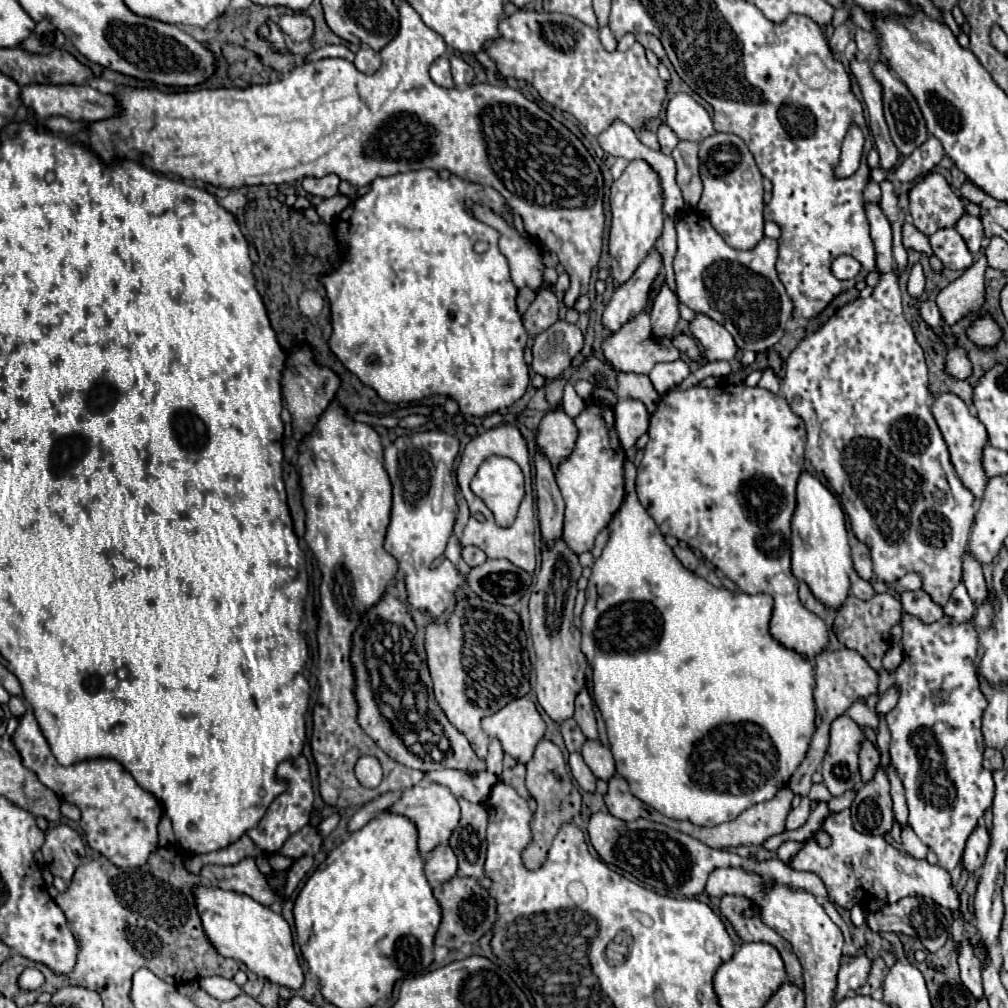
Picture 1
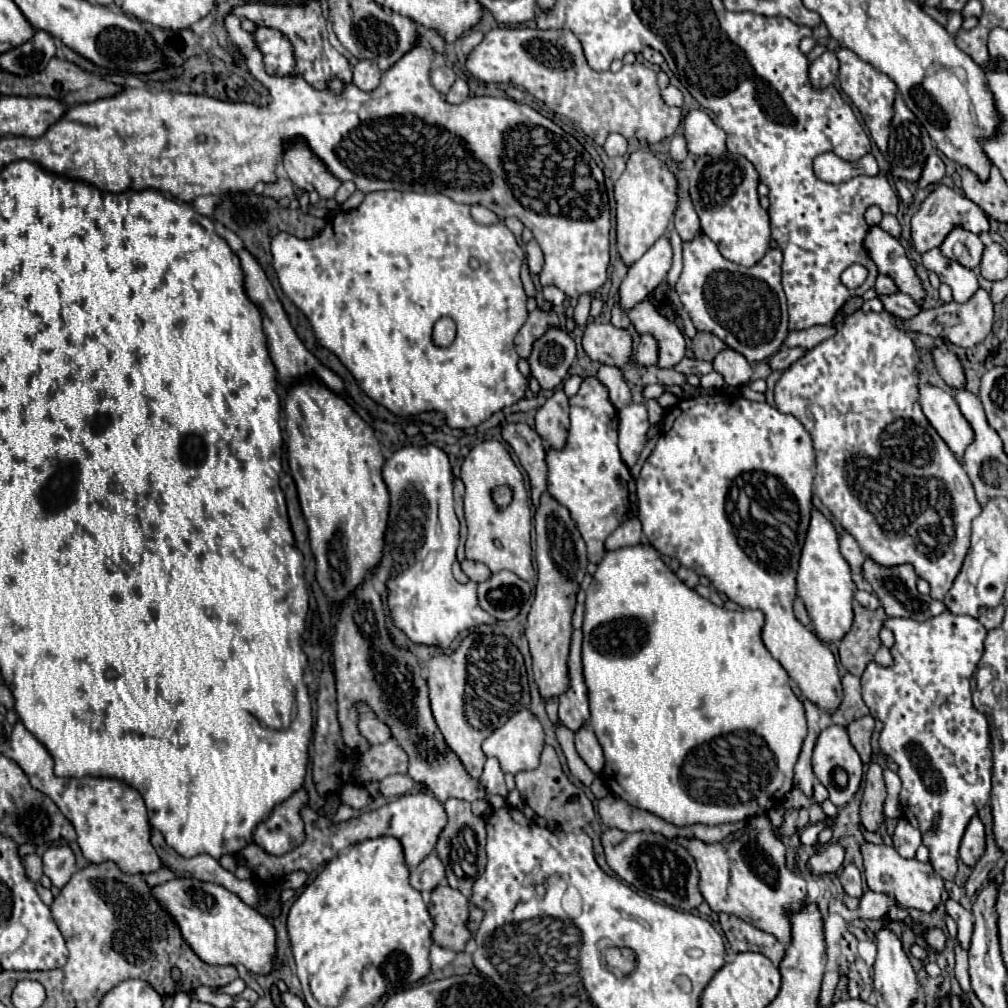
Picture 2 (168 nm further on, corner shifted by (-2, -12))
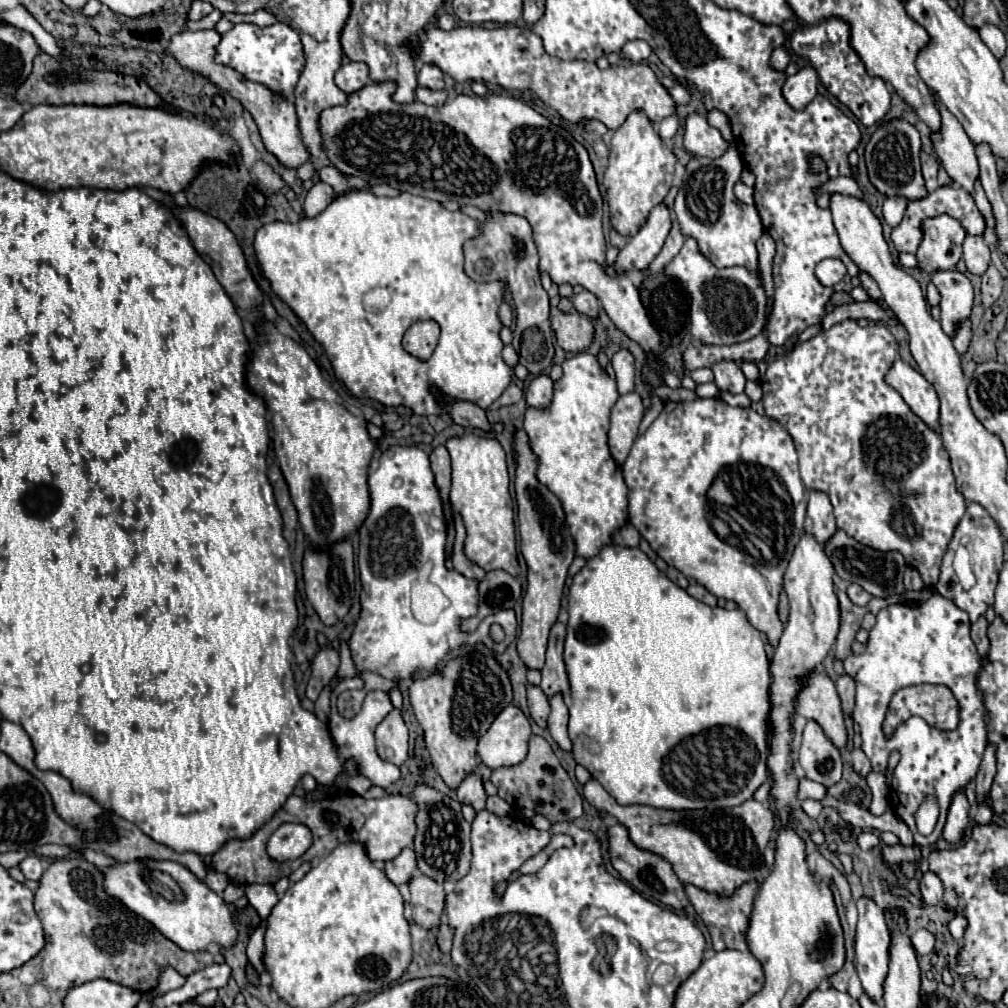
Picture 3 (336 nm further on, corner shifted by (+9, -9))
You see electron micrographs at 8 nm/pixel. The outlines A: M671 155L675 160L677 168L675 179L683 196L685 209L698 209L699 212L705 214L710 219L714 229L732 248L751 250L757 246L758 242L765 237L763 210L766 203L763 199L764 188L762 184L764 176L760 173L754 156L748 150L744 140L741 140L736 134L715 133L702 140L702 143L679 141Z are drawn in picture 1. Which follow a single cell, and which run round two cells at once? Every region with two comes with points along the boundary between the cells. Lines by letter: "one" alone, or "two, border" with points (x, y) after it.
A: two, border (700, 143), (697, 155), (702, 190), (696, 204), (697, 208)

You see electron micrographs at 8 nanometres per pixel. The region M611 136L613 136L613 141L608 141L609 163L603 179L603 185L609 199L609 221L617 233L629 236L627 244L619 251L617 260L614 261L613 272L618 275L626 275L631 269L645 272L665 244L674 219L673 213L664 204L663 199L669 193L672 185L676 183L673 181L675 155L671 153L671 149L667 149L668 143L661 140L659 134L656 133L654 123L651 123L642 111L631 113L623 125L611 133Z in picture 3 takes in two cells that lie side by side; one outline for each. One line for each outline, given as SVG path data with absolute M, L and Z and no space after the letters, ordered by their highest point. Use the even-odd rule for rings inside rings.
M642 111L631 113L611 136L613 141L608 141L609 163L603 179L609 199L609 221L617 233L630 237L644 227L648 214L654 207L664 203L669 189L675 185L675 155L671 149L667 149L668 143L661 140L654 123Z
M664 203L654 207L644 227L630 236L627 244L619 251L613 272L618 275L626 275L631 269L645 272L665 244L673 219L673 213Z

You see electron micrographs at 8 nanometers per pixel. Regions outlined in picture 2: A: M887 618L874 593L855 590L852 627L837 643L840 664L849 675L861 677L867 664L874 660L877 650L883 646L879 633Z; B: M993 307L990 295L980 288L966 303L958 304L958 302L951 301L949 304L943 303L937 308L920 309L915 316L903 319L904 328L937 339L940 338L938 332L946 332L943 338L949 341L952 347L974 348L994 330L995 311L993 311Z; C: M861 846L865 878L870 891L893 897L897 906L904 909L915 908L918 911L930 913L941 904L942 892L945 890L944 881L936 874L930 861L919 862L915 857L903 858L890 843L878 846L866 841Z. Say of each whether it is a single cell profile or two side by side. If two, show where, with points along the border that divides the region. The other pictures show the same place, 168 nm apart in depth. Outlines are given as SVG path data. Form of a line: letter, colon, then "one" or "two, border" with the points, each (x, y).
A: two, border (854, 599), (869, 609), (881, 605)
B: one
C: one

